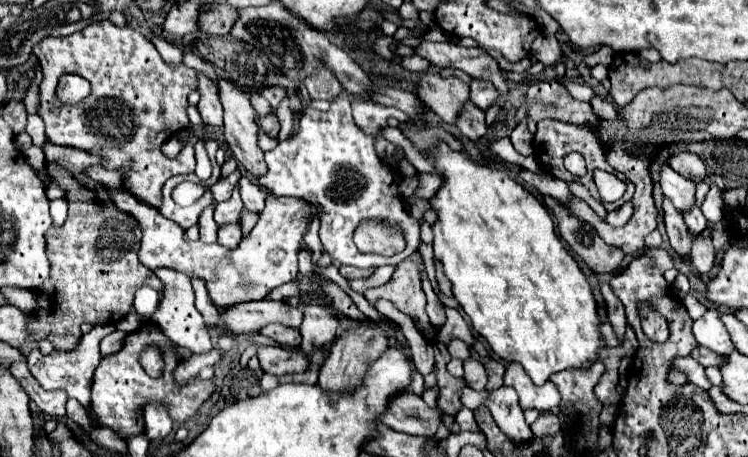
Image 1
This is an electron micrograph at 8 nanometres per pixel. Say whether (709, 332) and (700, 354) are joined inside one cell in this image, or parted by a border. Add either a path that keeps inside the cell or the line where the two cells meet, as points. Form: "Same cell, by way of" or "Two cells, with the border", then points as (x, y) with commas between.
Two cells, with the border (698, 346), (707, 347), (707, 349), (712, 349), (715, 353), (718, 353), (722, 356)

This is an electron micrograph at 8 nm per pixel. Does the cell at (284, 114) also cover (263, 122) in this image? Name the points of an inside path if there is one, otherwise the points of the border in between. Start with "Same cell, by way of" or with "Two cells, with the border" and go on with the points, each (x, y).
Two cells, with the border (273, 111), (275, 112), (275, 115), (277, 116), (277, 119), (280, 123), (280, 131), (276, 139)

